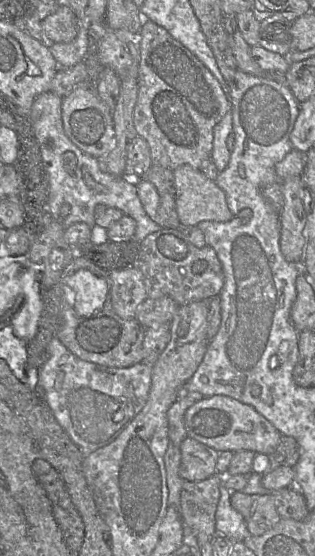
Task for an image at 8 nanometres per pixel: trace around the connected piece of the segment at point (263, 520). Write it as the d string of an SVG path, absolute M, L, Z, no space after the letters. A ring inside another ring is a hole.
M232 492L231 505L243 516L251 536L263 535L281 519L276 510L274 492L265 495Z

